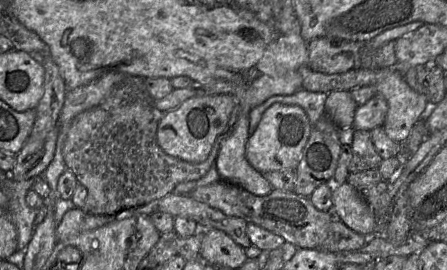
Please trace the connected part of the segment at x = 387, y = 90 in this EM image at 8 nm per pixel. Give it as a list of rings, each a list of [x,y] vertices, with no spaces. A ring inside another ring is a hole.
[[[399,71],[390,73],[377,82],[375,87],[388,104],[382,125],[386,135],[393,141],[404,143],[413,126],[422,119],[422,113],[431,108],[426,96],[414,91]]]

